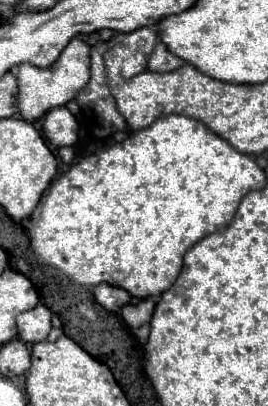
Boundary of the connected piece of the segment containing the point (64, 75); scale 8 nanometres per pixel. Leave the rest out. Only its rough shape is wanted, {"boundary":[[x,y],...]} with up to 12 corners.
{"boundary":[[73,37],[49,67],[17,65],[25,121],[65,105],[91,79],[90,46]]}

